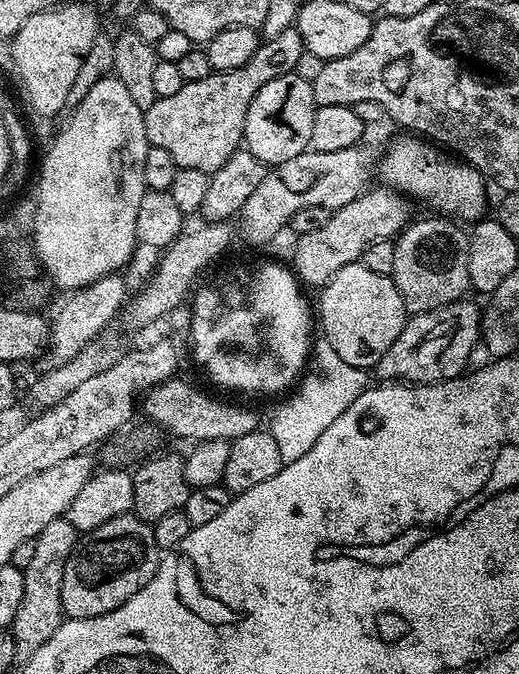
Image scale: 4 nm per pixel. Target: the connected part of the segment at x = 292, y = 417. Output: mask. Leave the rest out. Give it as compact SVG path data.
M323 338L313 343L307 365L298 383L283 397L284 400L272 412L270 431L274 442L278 442L278 451L282 453L282 462L298 462L318 437L322 430L334 422L334 418L346 411L346 406L354 402L370 387L369 373L358 366L350 366Z

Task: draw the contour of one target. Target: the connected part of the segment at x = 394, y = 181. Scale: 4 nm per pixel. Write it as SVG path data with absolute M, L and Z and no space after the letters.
M400 135L404 136L398 137L385 150L384 157L381 160L379 157L378 160L378 176L384 179L381 181L387 187L407 194L413 201L421 200L426 207L436 211L433 213L443 214L460 222L475 222L485 215L484 207L488 204L488 196L484 193L486 180L478 169L419 135Z

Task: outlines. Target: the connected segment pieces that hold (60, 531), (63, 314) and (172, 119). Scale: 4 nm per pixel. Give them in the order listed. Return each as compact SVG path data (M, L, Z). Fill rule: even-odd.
M66 518L49 522L42 529L42 534L36 536L34 540L34 558L31 560L30 566L22 569L24 574L22 602L18 606L18 614L14 618L14 622L10 625L12 640L16 644L17 657L27 658L32 656L38 650L38 646L42 646L42 642L46 642L50 638L50 634L54 634L54 630L58 630L58 626L64 623L66 617L62 606L62 574L70 554L76 549L77 543L76 527Z
M120 274L103 276L87 284L85 288L69 291L65 295L68 297L61 302L56 317L50 320L50 347L47 349L46 357L48 356L47 363L51 367L57 368L74 359L85 346L99 337L96 335L111 322L119 310L121 313L126 297L129 295L122 277L123 275Z
M295 26L282 30L282 34L274 34L267 37L250 58L238 70L226 70L225 72L213 72L198 82L184 82L182 90L170 94L170 98L156 97L154 106L144 109L144 129L146 138L151 147L158 150L167 150L170 158L174 158L177 169L190 167L209 174L216 172L218 166L226 163L226 158L234 154L244 139L244 127L246 126L246 110L250 110L250 102L254 102L254 94L266 86L266 82L274 82L274 78L285 76L296 71L298 58L306 51L302 34Z

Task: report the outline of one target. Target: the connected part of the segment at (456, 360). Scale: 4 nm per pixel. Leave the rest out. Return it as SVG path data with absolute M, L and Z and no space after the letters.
M461 298L429 312L409 315L402 334L394 338L394 346L390 346L376 364L375 375L380 375L379 379L384 382L407 382L412 386L438 384L461 375L469 367L468 355L475 350L476 344L478 348L481 339L482 308L468 299Z

